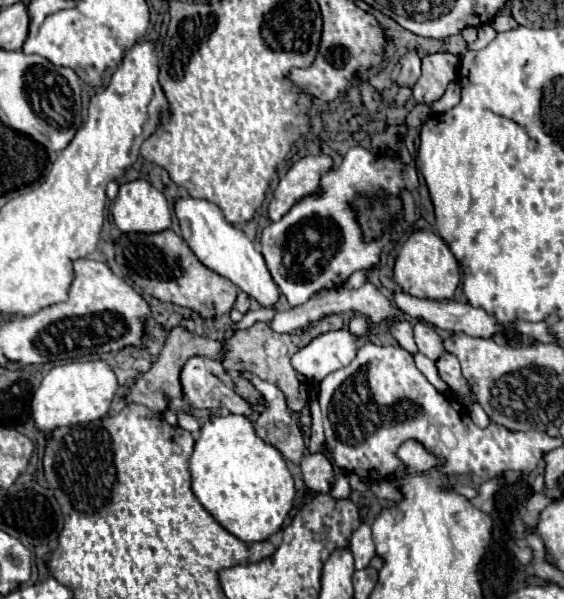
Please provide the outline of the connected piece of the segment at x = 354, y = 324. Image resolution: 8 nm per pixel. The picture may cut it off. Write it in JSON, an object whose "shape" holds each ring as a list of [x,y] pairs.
{"shape":[[[351,316],[349,318],[349,332],[353,332],[355,336],[361,336],[367,330],[369,330],[369,326],[367,326],[367,320],[363,316]]]}

